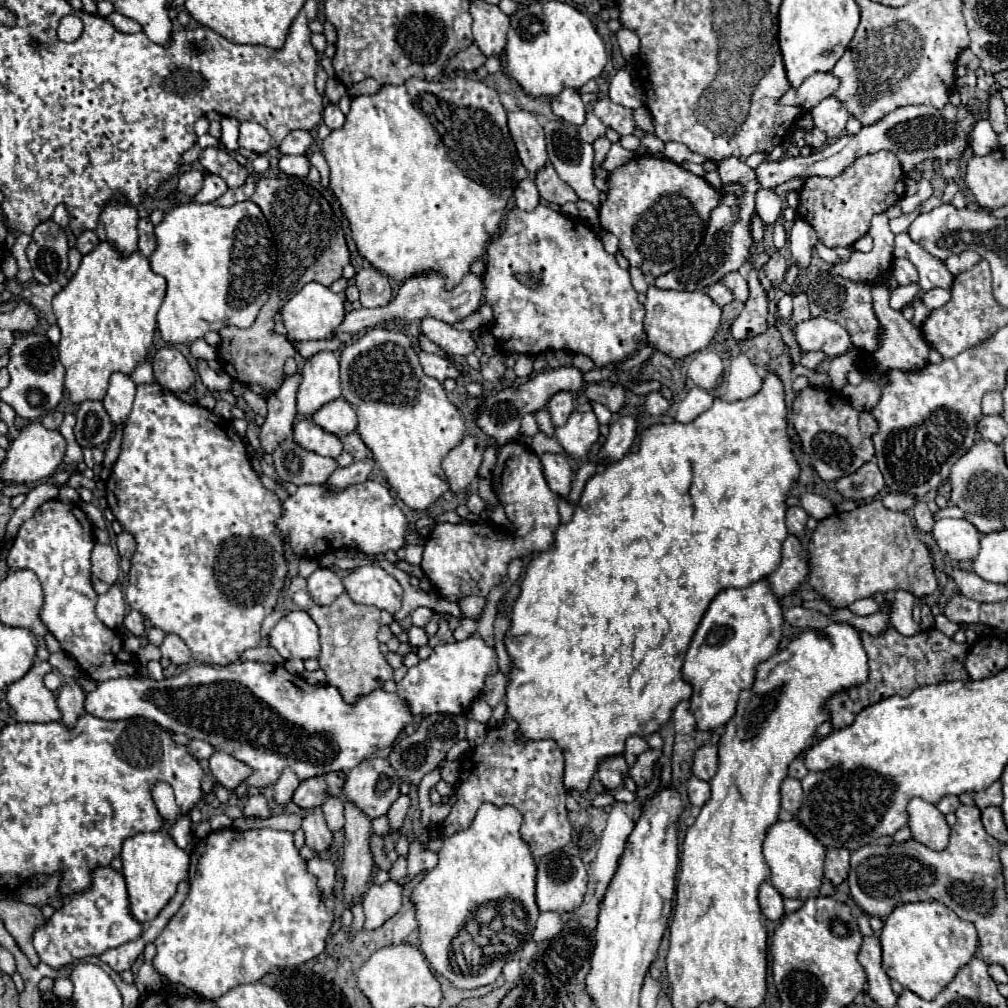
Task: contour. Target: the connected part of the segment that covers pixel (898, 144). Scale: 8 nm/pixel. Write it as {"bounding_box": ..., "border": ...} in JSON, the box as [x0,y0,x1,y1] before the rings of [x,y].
{"bounding_box":[755,100,989,188],"border":[[[975,100],[973,104],[969,104],[969,112],[971,116],[965,120],[957,120],[957,106],[945,106],[943,110],[937,110],[933,106],[903,106],[899,110],[893,110],[891,114],[887,114],[885,118],[881,118],[879,122],[865,126],[861,130],[861,134],[857,136],[841,136],[832,144],[828,145],[824,150],[814,151],[807,158],[803,156],[787,156],[781,158],[779,162],[763,162],[759,168],[755,168],[759,184],[763,188],[777,188],[779,184],[795,178],[795,176],[821,176],[835,177],[841,174],[847,166],[853,164],[853,160],[857,156],[863,154],[871,154],[871,152],[879,152],[879,150],[889,150],[899,158],[899,164],[903,168],[903,172],[907,174],[911,168],[915,168],[917,164],[929,160],[929,158],[939,158],[939,160],[953,160],[959,158],[965,150],[965,142],[969,142],[971,138],[971,128],[973,122],[981,116],[987,118],[989,112],[983,110],[983,106]]]}

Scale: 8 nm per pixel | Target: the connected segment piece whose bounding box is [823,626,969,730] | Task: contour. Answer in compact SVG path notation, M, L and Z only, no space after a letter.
M887 626L879 636L861 632L861 640L869 658L869 678L865 684L847 688L839 694L833 694L827 700L823 710L829 714L829 722L833 724L833 730L841 730L843 726L849 726L863 708L887 696L893 694L909 696L915 688L925 684L937 684L947 680L963 680L963 682L969 680L965 672L967 644L957 644L953 638L945 636L937 628L921 630L915 636L903 636L893 626Z

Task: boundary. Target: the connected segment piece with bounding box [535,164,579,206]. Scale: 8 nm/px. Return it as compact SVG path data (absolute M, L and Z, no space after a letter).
M551 164L543 166L543 170L537 172L537 180L535 182L537 182L537 190L539 190L541 198L545 198L551 204L563 206L567 202L577 202L579 200L575 190L567 182L563 182L559 178L559 174L555 172L555 168Z

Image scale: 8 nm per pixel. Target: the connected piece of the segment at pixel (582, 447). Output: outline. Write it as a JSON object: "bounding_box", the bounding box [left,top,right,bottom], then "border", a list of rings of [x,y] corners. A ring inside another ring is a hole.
{"bounding_box":[555,412,599,458],"border":[[[573,412],[565,426],[555,430],[555,440],[573,458],[587,458],[591,446],[599,438],[599,422],[595,412]]]}

